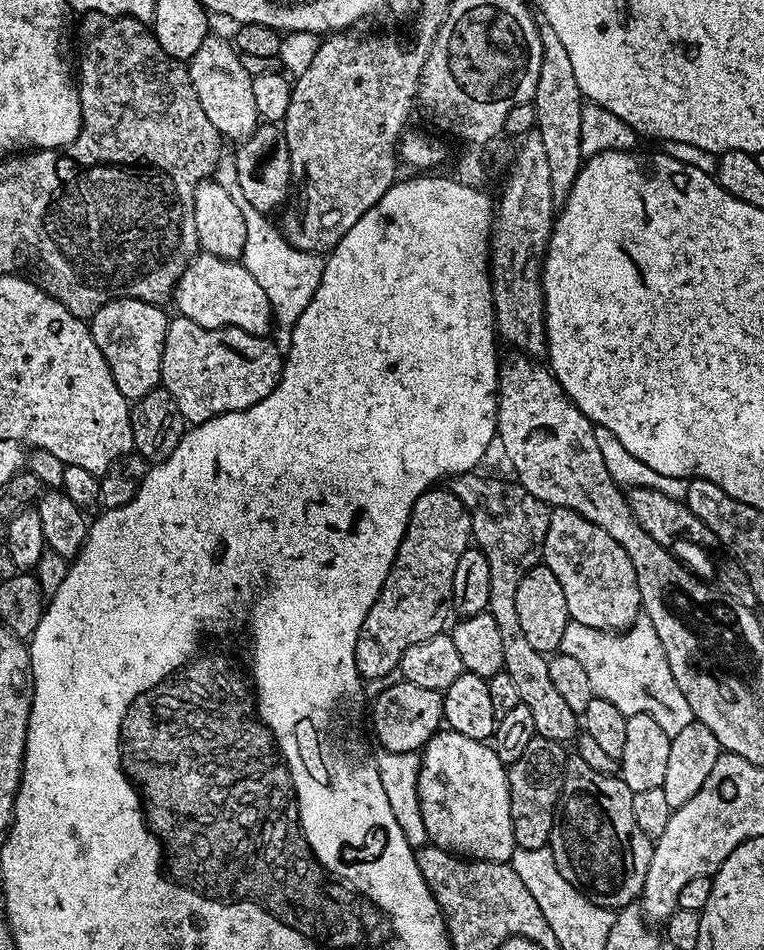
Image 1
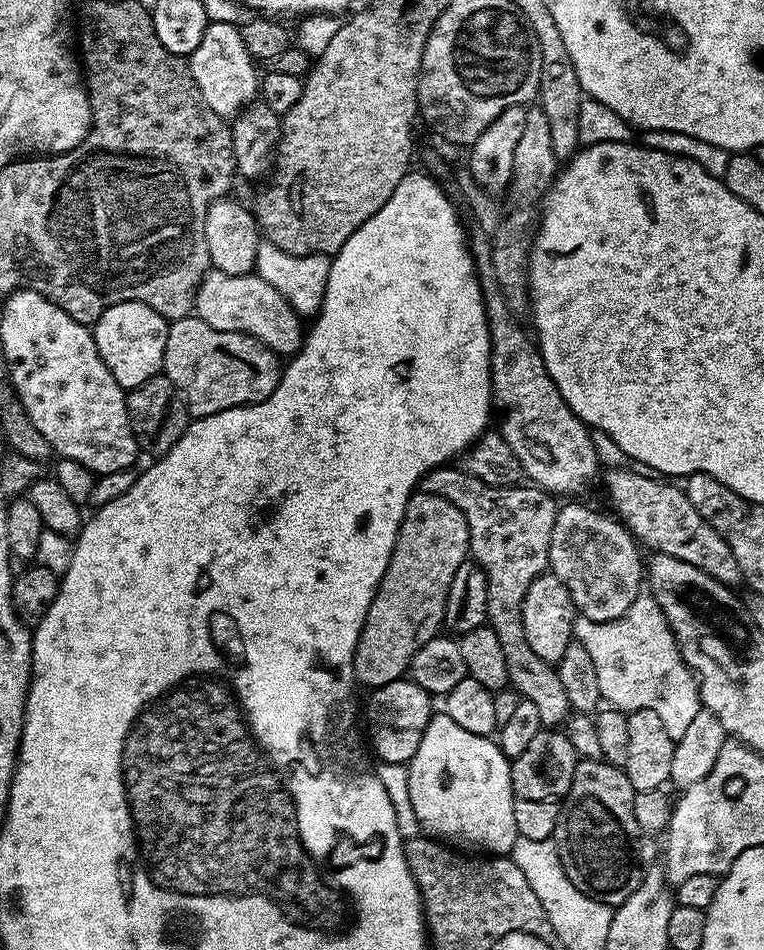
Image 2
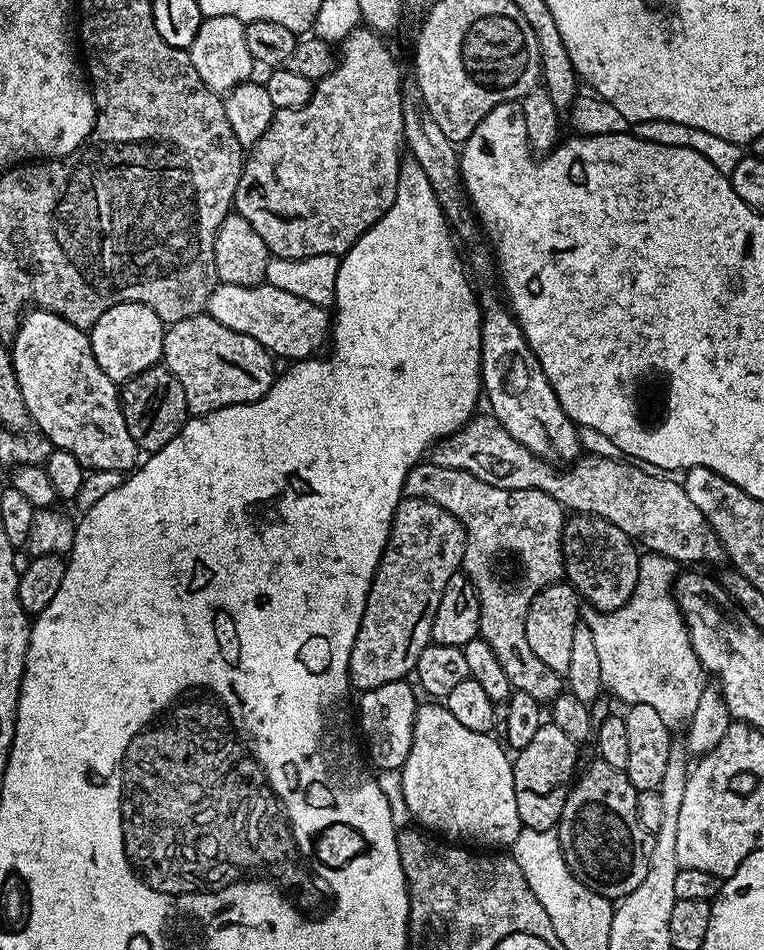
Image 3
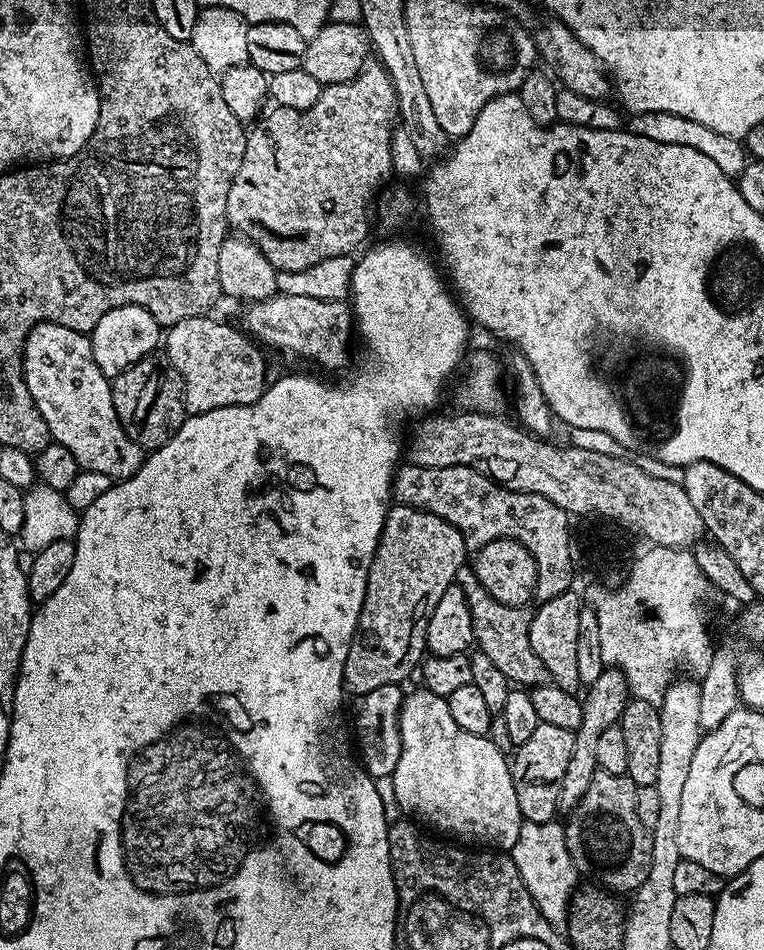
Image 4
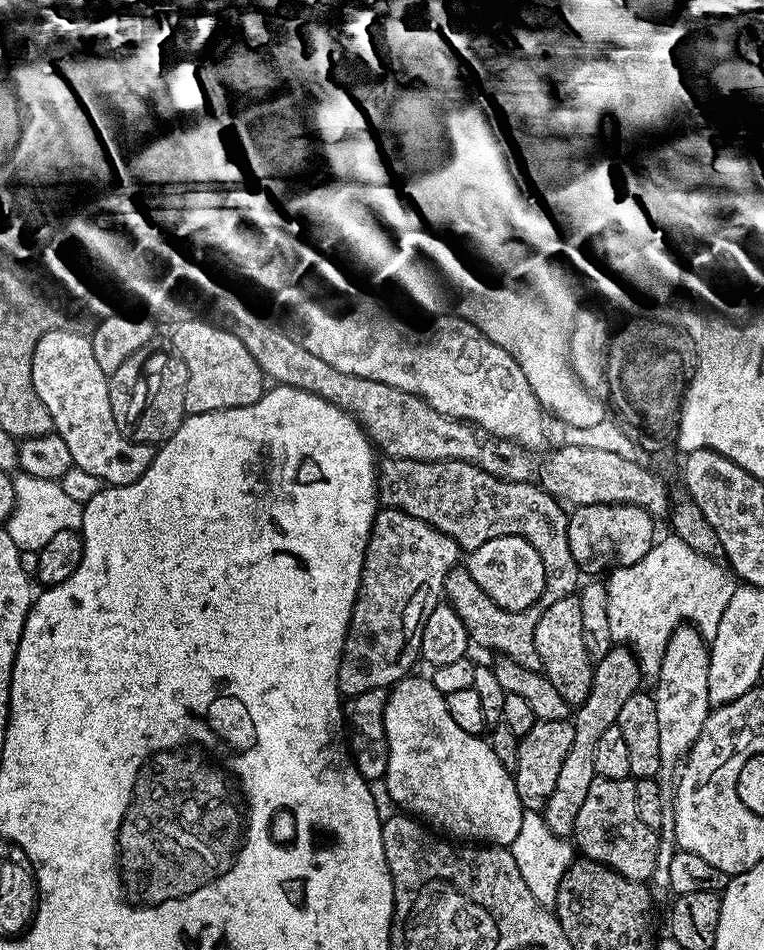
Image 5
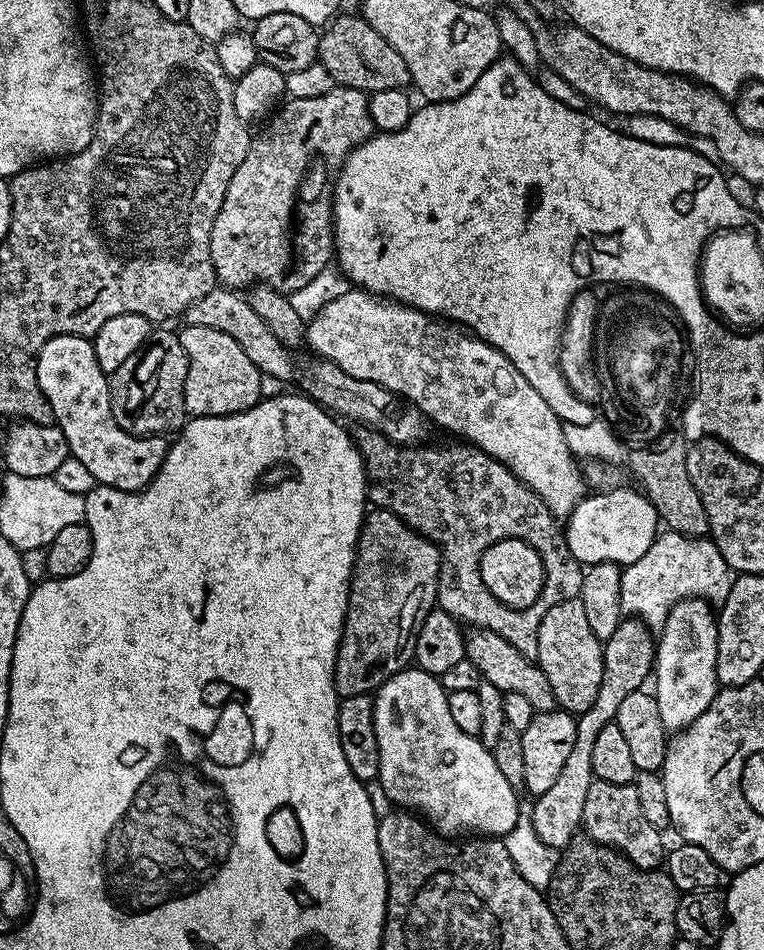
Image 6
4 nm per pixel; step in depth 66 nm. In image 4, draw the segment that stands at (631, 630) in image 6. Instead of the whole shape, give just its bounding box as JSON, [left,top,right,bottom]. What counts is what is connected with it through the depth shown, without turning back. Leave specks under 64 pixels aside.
[558,667,629,809]

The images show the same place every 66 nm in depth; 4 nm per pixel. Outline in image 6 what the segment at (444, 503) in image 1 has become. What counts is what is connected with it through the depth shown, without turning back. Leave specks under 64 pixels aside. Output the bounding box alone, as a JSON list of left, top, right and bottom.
[334,507,440,696]

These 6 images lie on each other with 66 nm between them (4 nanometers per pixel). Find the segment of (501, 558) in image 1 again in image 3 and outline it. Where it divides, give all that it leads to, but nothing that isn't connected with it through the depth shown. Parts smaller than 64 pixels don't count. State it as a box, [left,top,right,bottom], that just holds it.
[404,462,566,702]

